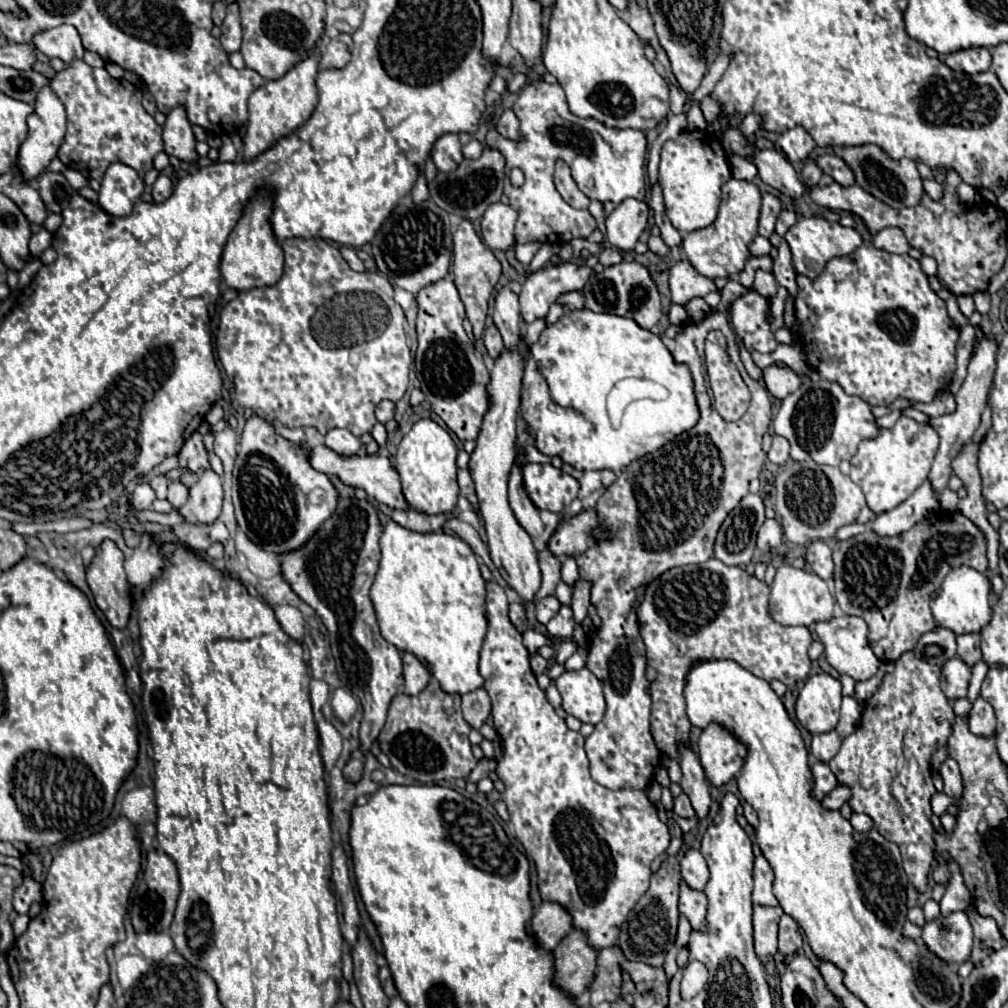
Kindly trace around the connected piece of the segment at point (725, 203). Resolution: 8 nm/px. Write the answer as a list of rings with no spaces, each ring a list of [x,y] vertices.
[[[730,179],[722,185],[722,201],[718,209],[718,219],[704,227],[696,229],[684,235],[682,239],[682,251],[692,263],[692,267],[710,279],[716,277],[726,277],[740,273],[744,267],[744,261],[750,257],[748,243],[756,237],[756,227],[758,227],[758,213],[760,211],[760,191],[754,183],[750,181],[738,181]]]

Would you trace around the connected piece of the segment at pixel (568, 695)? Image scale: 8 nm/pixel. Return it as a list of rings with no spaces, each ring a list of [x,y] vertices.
[[[586,667],[580,671],[564,671],[554,685],[562,695],[562,707],[582,723],[596,725],[606,711],[602,683]]]

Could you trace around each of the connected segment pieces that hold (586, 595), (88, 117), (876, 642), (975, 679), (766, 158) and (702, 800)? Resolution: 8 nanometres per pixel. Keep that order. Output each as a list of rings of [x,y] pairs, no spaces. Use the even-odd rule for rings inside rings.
[[[578,579],[572,585],[572,611],[576,623],[582,623],[586,619],[588,605],[590,605],[590,585],[584,579]]]
[[[74,59],[66,63],[66,69],[56,73],[50,89],[66,107],[68,129],[64,145],[58,151],[58,159],[66,167],[98,181],[112,163],[124,163],[142,177],[154,167],[154,157],[164,149],[162,127],[142,107],[142,91],[136,85],[110,77],[106,69],[94,69],[82,59]]]
[[[960,511],[926,517],[902,535],[882,537],[866,529],[834,545],[836,601],[846,615],[862,617],[868,623],[868,645],[880,661],[898,661],[904,651],[916,647],[926,631],[936,627],[930,601],[954,569],[952,557],[966,557],[956,559],[956,563],[964,563],[980,573],[988,569],[984,535]]]
[[[980,661],[980,663],[976,663],[976,665],[972,667],[970,689],[968,689],[968,695],[966,695],[970,701],[974,701],[974,699],[980,695],[980,685],[982,685],[982,681],[984,681],[984,677],[986,677],[986,671],[988,671],[988,665],[986,665],[984,661]]]
[[[762,149],[752,157],[752,163],[758,167],[758,175],[762,177],[762,181],[778,189],[780,193],[792,199],[800,199],[804,193],[808,193],[806,185],[800,181],[800,175],[780,151]]]
[[[682,747],[682,791],[690,797],[692,807],[696,811],[696,815],[700,819],[708,817],[710,805],[712,805],[712,797],[710,797],[710,787],[708,781],[704,779],[704,769],[698,761],[698,757],[692,753],[690,747]]]

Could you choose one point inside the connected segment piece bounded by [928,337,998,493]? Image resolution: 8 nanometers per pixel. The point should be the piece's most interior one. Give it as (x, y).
(956, 429)

